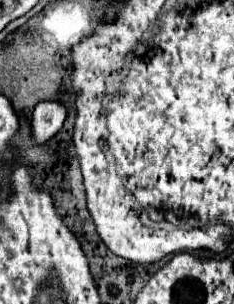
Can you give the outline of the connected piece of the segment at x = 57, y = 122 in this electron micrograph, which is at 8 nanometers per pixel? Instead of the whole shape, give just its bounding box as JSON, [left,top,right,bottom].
[32,101,66,143]

